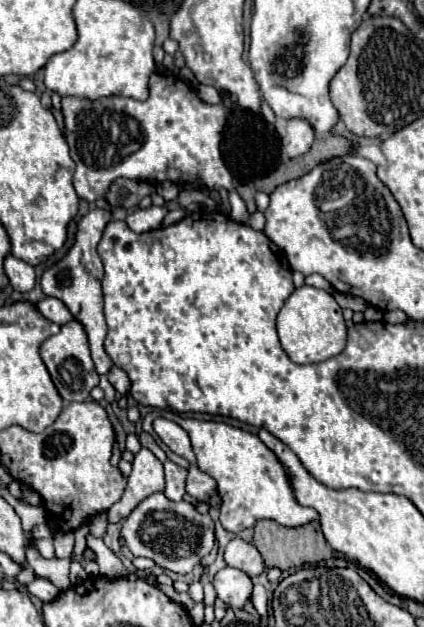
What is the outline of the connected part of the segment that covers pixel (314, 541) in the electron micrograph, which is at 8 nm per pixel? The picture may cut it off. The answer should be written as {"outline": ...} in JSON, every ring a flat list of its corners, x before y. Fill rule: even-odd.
{"outline":[[259,520,255,524,255,534,253,534,253,544,257,546,257,550,261,552,265,564,277,566,281,570,289,570,289,568,299,568,303,564,317,564,321,560,327,560,333,556,333,548,325,542,323,532,319,528,319,522,309,522,305,526,297,526,297,528,287,528,281,526,273,520]]}

